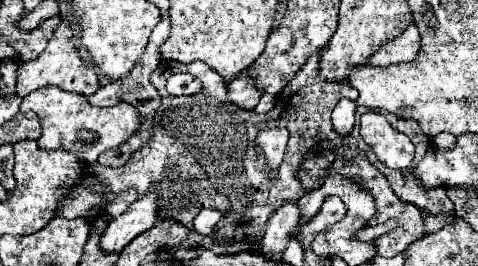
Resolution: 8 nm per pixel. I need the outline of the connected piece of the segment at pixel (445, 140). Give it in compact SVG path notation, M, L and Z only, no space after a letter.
M445 131L433 137L433 145L439 147L439 149L453 149L455 143L457 143L457 137L451 135L451 133L445 133Z

